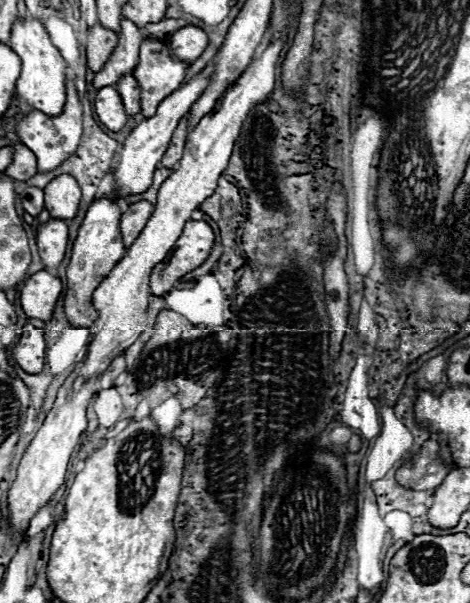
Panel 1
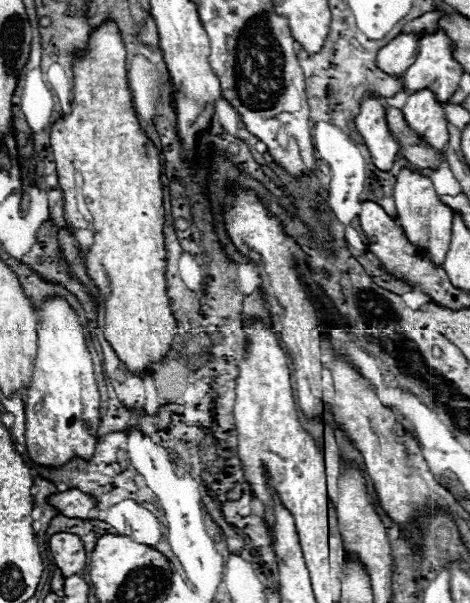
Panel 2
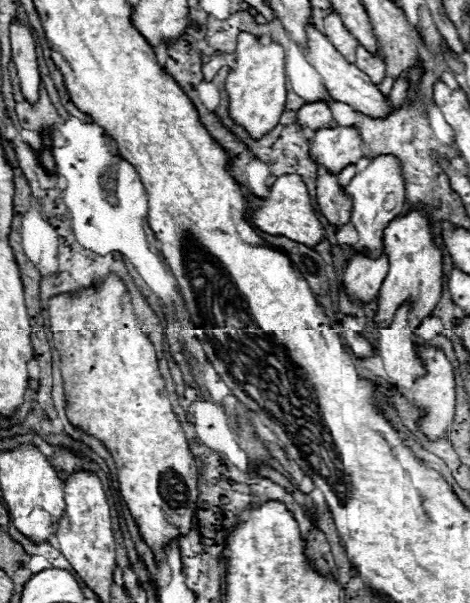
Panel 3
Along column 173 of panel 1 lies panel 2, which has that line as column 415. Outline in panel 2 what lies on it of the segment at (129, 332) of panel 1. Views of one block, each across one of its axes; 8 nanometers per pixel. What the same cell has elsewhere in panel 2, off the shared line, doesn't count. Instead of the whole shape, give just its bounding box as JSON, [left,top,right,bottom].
[394,168,454,266]

